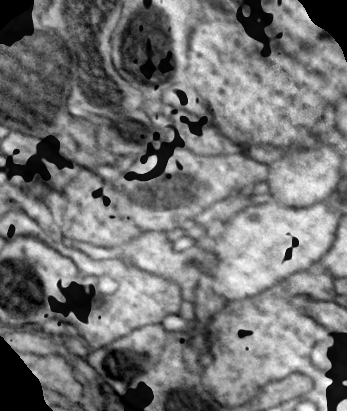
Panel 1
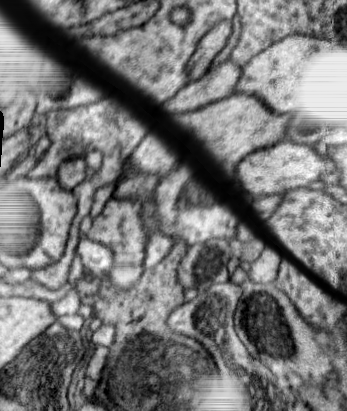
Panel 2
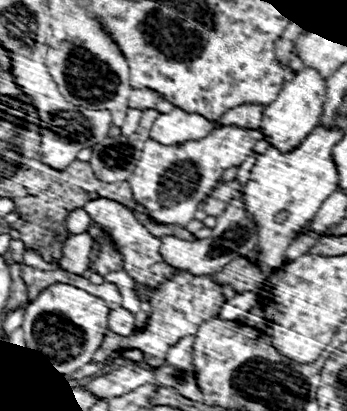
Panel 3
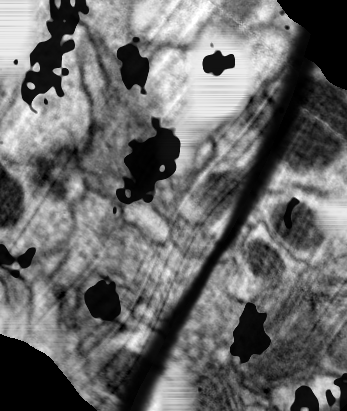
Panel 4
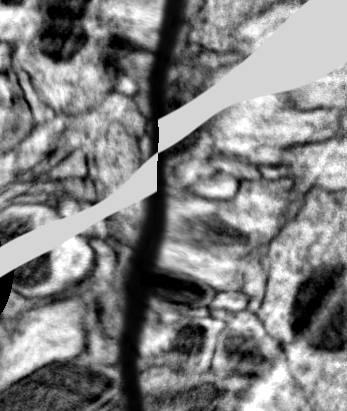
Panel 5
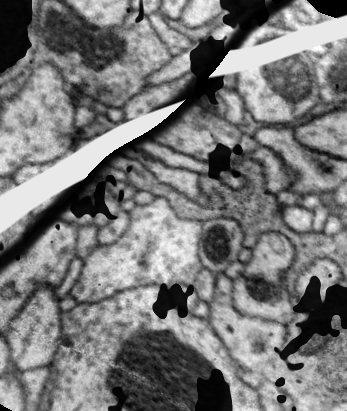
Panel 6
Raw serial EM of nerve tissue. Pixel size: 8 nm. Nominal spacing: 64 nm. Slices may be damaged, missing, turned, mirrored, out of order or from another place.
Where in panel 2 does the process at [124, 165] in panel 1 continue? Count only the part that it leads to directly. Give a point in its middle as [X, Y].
[157, 248]

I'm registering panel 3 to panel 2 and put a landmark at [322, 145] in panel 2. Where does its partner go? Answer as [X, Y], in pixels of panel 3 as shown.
[324, 97]

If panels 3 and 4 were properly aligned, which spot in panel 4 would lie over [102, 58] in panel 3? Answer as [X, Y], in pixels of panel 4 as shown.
[310, 207]

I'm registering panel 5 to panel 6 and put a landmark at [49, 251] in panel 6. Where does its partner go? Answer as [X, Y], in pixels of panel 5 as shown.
[259, 137]

